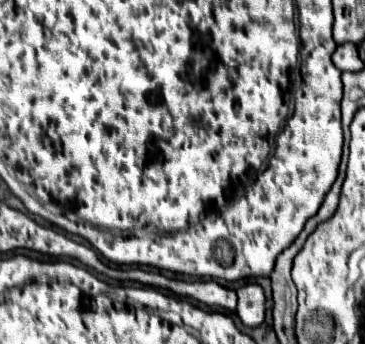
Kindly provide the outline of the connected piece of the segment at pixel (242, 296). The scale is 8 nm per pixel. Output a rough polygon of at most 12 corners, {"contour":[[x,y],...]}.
{"contour":[[258,283],[238,291],[236,313],[246,327],[264,321],[266,297]]}

